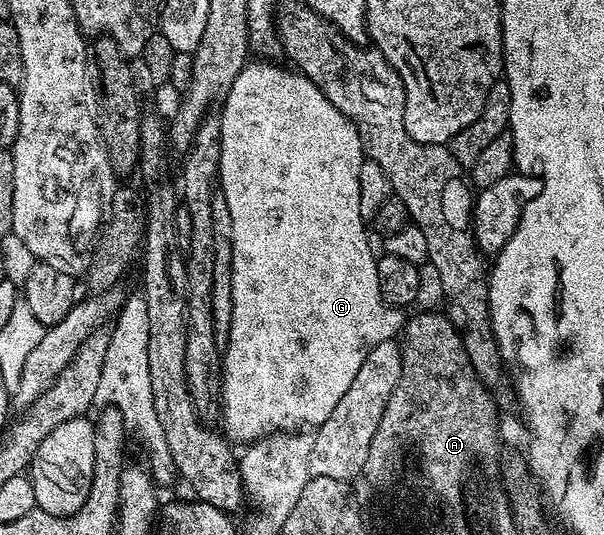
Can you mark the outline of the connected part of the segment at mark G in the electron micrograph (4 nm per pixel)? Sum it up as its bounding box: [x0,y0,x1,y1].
[219,59,402,443]

